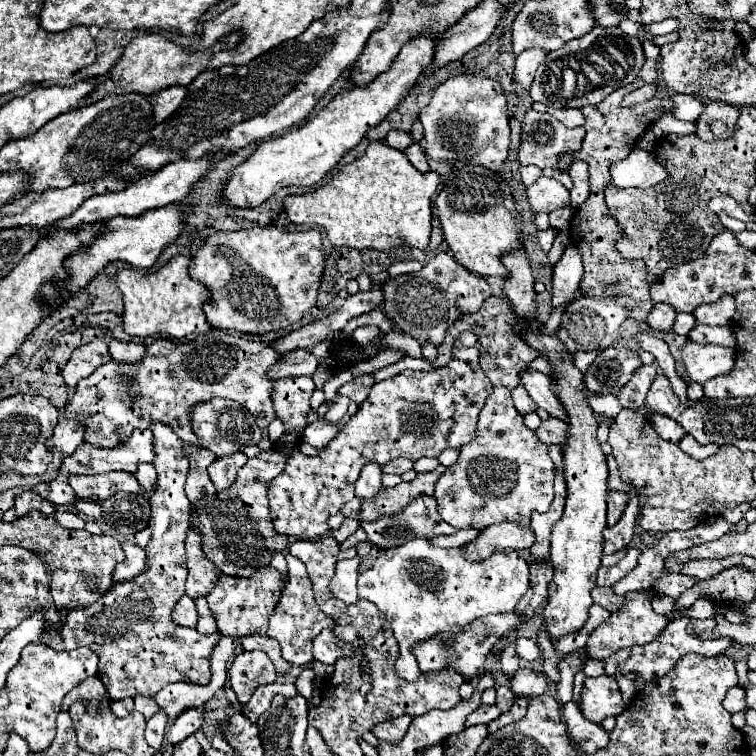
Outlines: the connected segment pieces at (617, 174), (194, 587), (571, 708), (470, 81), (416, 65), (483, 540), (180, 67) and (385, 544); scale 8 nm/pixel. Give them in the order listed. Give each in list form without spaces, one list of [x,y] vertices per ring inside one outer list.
[[[633,149],[627,159],[613,163],[611,177],[617,187],[653,187],[667,179],[667,171],[643,149]]]
[[[193,527],[187,533],[185,555],[187,555],[187,569],[189,569],[185,593],[195,601],[199,595],[208,595],[215,588],[217,567],[205,557],[201,549],[201,533]]]
[[[575,701],[563,705],[563,721],[571,741],[575,741],[575,747],[585,755],[593,755],[609,743],[609,733],[601,725],[587,721]]]
[[[459,75],[439,85],[427,107],[421,109],[425,153],[439,161],[463,161],[501,173],[509,155],[509,117],[503,87],[483,75]]]
[[[439,37],[411,39],[401,49],[389,71],[377,75],[377,79],[371,81],[367,87],[343,89],[305,125],[283,133],[281,137],[263,141],[243,165],[237,165],[233,169],[231,177],[227,179],[227,185],[223,185],[223,201],[233,207],[257,207],[283,187],[309,187],[319,183],[345,153],[359,145],[367,129],[383,121],[383,117],[387,117],[407,97],[407,93],[423,77],[423,71],[431,65],[437,39]]]
[[[495,523],[483,529],[473,543],[469,541],[463,545],[463,553],[469,561],[481,561],[499,549],[529,549],[533,543],[535,535],[531,527],[521,527],[517,523]]]
[[[149,33],[149,35],[137,35],[123,51],[119,61],[113,65],[111,73],[105,75],[105,79],[89,93],[89,97],[83,101],[85,105],[91,105],[99,101],[103,95],[115,93],[139,93],[139,95],[153,95],[161,89],[173,87],[173,85],[183,85],[187,87],[199,73],[205,71],[205,65],[211,57],[211,49],[195,51],[195,53],[185,53],[179,45],[167,41],[161,35]]]
[[[417,497],[397,515],[381,517],[379,521],[361,521],[367,537],[379,549],[403,545],[411,537],[435,537],[453,535],[457,529],[439,517],[435,497]]]

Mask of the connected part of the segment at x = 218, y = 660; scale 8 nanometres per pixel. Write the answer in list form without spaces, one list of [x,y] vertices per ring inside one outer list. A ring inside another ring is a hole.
[[[221,637],[211,653],[211,683],[205,687],[207,693],[215,693],[227,681],[227,663],[235,653],[235,641],[231,637]]]

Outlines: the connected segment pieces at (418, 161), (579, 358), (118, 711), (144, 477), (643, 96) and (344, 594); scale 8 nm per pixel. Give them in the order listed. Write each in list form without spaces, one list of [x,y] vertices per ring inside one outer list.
[[[413,143],[409,149],[405,149],[405,155],[407,155],[407,159],[419,169],[419,171],[429,171],[429,165],[427,165],[427,159],[425,159],[425,153],[423,153],[423,149],[421,149],[421,145],[419,143]]]
[[[579,351],[577,355],[575,355],[575,365],[585,373],[587,371],[587,367],[591,365],[591,361],[597,357],[597,351],[591,351],[591,353],[583,353],[583,351]]]
[[[125,697],[121,701],[111,701],[111,711],[117,715],[117,717],[125,717],[133,711],[133,699],[131,697]]]
[[[151,463],[139,465],[135,477],[137,477],[137,481],[141,483],[141,487],[145,487],[145,489],[151,489],[151,487],[157,483],[157,473],[155,473],[155,467],[153,467]]]
[[[643,85],[635,91],[631,91],[629,95],[625,95],[623,97],[623,101],[621,101],[621,106],[623,107],[631,107],[637,103],[643,103],[643,101],[647,101],[647,99],[651,99],[651,95],[655,96],[656,87],[654,85]]]
[[[361,557],[353,559],[341,559],[335,563],[335,577],[331,579],[331,593],[333,597],[355,603],[357,601],[357,567],[361,563]]]

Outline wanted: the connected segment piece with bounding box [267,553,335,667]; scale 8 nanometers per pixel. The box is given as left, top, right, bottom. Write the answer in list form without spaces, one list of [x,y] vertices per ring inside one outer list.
[[[291,553],[285,555],[287,559],[287,569],[289,569],[289,583],[283,589],[283,597],[275,607],[275,613],[269,619],[269,631],[267,635],[277,639],[281,643],[281,655],[283,659],[287,659],[287,663],[295,665],[295,667],[303,667],[313,659],[313,639],[321,633],[321,629],[325,627],[333,627],[335,621],[331,621],[329,615],[325,615],[319,605],[313,599],[313,589],[311,589],[311,581],[307,577],[307,569],[305,565],[293,557]]]

